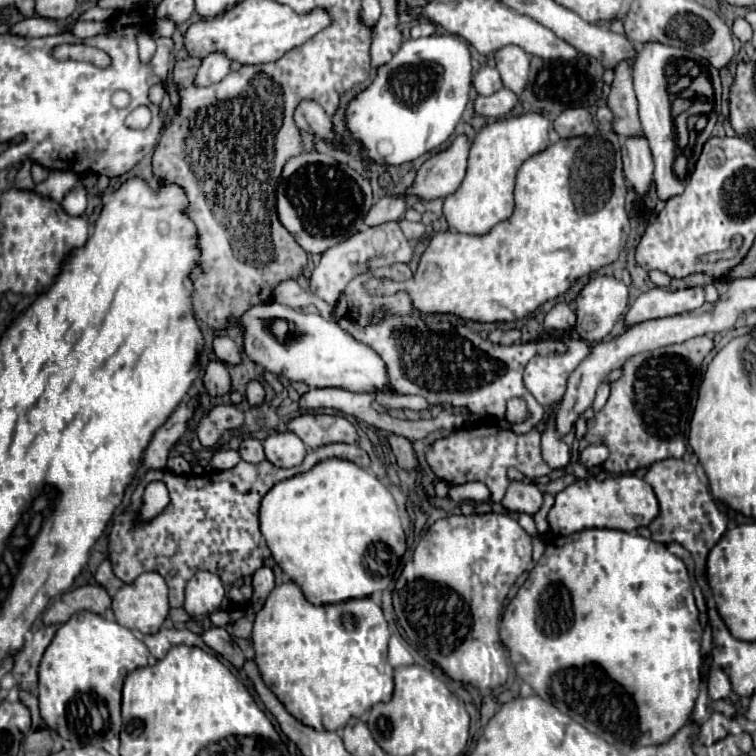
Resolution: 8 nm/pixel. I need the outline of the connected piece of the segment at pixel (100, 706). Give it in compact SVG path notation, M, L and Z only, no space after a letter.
M90 611L72 615L70 621L60 625L60 629L56 631L38 669L38 699L40 699L40 715L44 723L50 729L54 729L62 739L68 739L74 745L104 747L108 741L118 737L122 729L122 719L120 719L122 683L128 673L148 665L148 655L150 655L148 647L130 629L122 627L120 623L106 621L102 615Z

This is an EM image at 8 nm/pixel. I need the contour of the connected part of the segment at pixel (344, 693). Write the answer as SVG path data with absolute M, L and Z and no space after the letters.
M292 581L272 589L264 607L256 615L252 630L254 661L260 669L266 687L270 687L270 691L288 707L290 715L318 731L336 731L348 723L348 711L350 717L360 717L372 705L380 701L386 703L392 699L392 665L388 663L388 669L384 669L384 657L388 657L388 637L388 622L382 615L380 605L376 605L370 597L348 599L344 601L344 605L316 607L304 597L302 589Z

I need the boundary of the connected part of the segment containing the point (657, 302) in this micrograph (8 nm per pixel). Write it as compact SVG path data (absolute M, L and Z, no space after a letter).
M654 287L646 293L642 293L626 311L624 325L632 327L642 321L650 319L664 319L672 317L690 309L698 309L704 303L704 289L684 289L684 291L666 291L660 287Z

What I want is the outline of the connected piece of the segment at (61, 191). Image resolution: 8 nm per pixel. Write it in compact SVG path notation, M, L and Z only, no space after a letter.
M50 171L48 179L40 185L36 185L34 191L40 193L42 197L62 201L62 195L66 195L74 185L76 185L76 181L72 181L70 171Z

